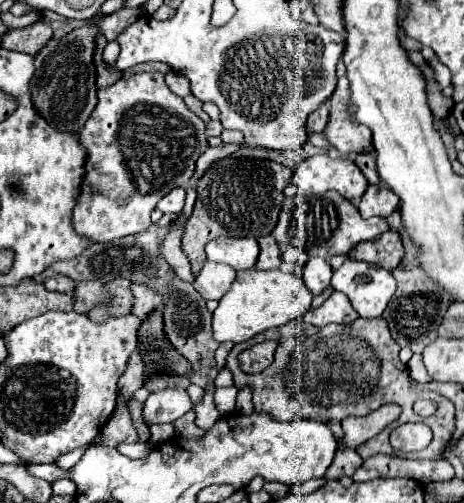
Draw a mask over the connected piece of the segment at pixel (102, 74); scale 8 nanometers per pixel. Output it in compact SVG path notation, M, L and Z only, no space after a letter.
M103 36L97 38L97 52L95 52L95 64L97 64L97 86L103 88L103 86L109 86L113 82L117 82L121 78L119 72L111 72L107 62L103 60L103 48L107 46L107 40Z

